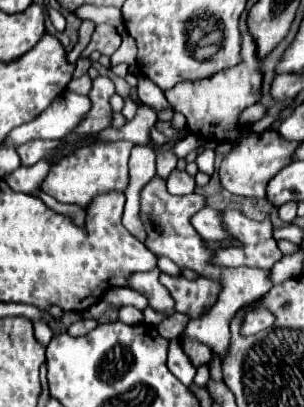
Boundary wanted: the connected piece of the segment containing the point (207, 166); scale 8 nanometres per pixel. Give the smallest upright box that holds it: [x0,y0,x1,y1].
[195,150,215,176]

